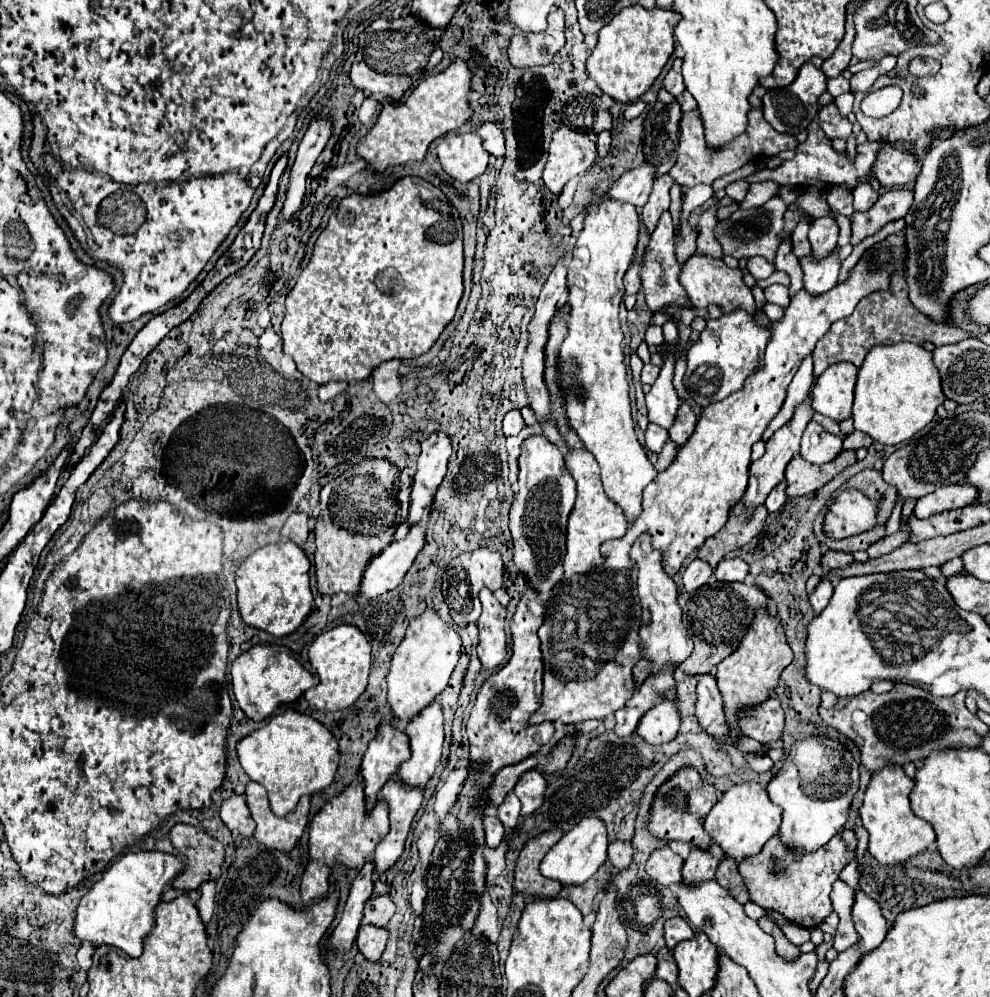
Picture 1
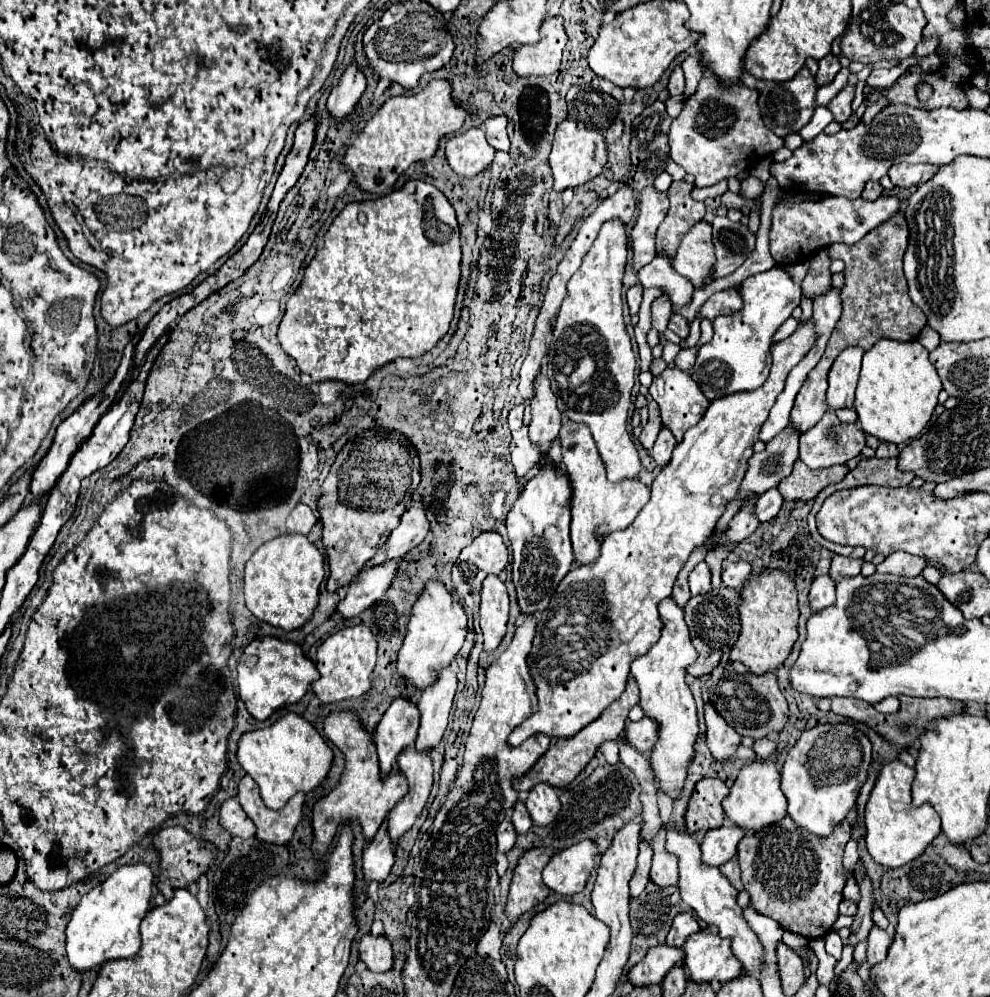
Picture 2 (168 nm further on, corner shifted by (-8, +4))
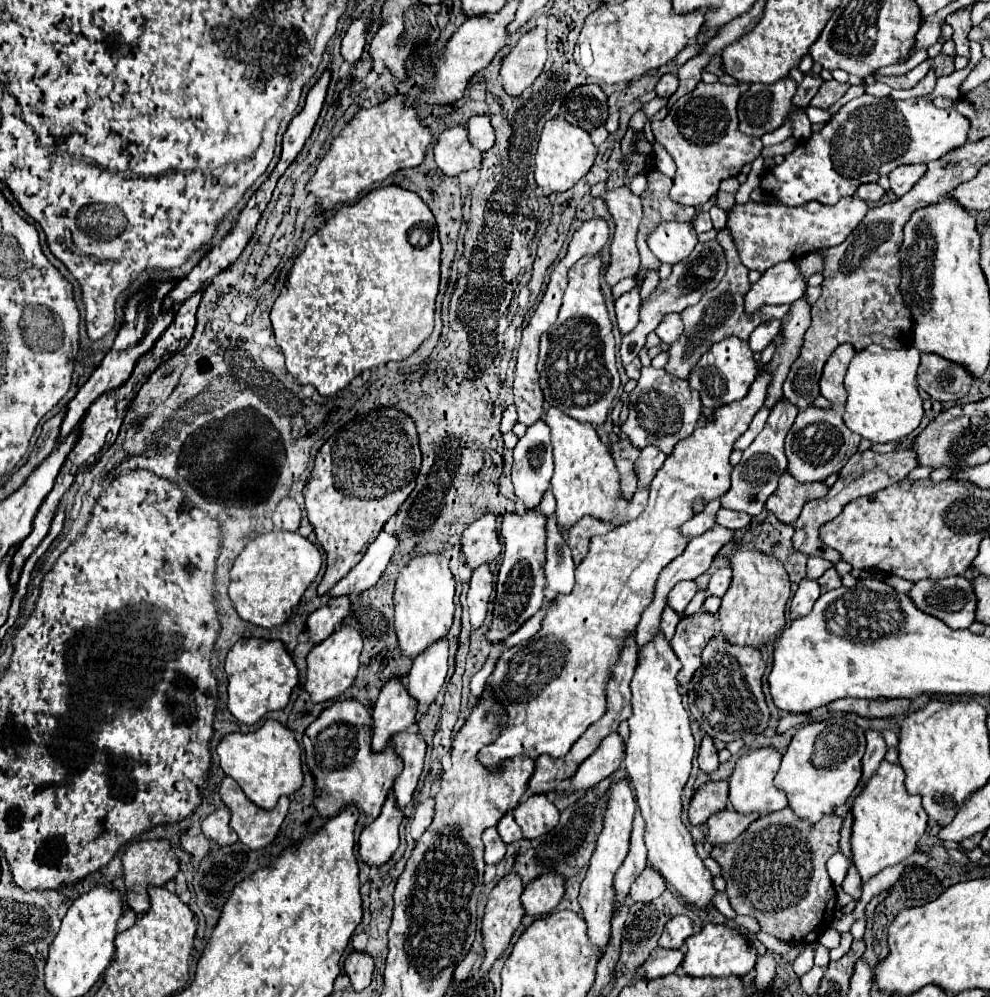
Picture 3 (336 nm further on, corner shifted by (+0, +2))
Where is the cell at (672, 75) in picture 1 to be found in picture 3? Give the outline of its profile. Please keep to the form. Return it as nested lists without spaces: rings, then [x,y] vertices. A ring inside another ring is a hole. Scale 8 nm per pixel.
[[[665,73],[665,75],[659,79],[655,91],[657,91],[659,97],[669,99],[669,97],[675,93],[677,85],[679,85],[679,81],[677,81],[677,73]]]

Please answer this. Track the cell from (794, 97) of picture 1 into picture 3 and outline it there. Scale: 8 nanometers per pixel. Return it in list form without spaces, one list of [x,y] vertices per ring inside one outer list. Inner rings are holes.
[[[791,77],[773,85],[753,83],[739,101],[739,129],[755,137],[779,129],[791,113],[795,91],[797,83]]]

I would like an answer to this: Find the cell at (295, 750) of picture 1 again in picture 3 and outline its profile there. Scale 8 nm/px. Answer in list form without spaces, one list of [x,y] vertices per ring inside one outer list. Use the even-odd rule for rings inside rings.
[[[267,719],[257,731],[225,735],[217,753],[221,769],[233,777],[245,795],[261,809],[273,809],[281,795],[291,795],[303,785],[301,745],[295,741],[293,731],[279,721]]]

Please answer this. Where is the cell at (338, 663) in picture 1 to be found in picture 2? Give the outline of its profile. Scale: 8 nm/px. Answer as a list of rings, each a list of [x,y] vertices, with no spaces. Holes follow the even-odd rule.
[[[355,625],[333,633],[317,649],[317,671],[321,677],[311,683],[315,695],[321,699],[321,703],[335,703],[343,699],[361,697],[371,689],[371,673],[375,667],[375,659],[377,641],[369,627]]]

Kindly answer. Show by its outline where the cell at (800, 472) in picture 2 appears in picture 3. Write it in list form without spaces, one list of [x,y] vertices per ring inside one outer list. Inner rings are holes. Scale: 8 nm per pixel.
[[[783,473],[777,493],[773,493],[773,497],[769,497],[765,507],[771,513],[775,513],[777,519],[781,519],[783,523],[795,523],[803,509],[803,503],[809,499],[821,499],[827,495],[827,491],[829,491],[829,487],[823,481],[799,483],[793,479],[793,475]]]

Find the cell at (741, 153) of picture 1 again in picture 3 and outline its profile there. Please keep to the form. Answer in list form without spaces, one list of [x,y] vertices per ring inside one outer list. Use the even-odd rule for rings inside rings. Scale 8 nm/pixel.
[[[703,83],[683,95],[667,113],[663,121],[653,121],[651,129],[655,141],[661,143],[677,165],[677,177],[673,179],[671,197],[683,205],[703,205],[717,191],[719,183],[727,177],[735,177],[745,163],[753,163],[761,153],[761,139],[737,131],[737,103],[741,91],[737,85]]]

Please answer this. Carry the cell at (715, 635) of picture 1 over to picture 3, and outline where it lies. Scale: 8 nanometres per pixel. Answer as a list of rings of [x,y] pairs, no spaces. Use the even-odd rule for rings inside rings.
[[[705,611],[681,617],[677,631],[671,639],[673,651],[679,657],[679,661],[683,663],[683,667],[677,675],[677,681],[681,685],[685,685],[693,677],[693,673],[701,667],[701,651],[715,635],[715,629],[713,629],[715,621],[717,621],[715,615],[705,613]]]

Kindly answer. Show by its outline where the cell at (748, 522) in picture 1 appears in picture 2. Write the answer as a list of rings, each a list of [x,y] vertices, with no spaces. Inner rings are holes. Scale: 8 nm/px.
[[[717,547],[711,553],[707,553],[707,557],[705,557],[705,563],[711,569],[711,587],[713,589],[717,589],[721,585],[721,563],[723,563],[723,559],[727,557],[727,553],[731,549],[733,547]]]

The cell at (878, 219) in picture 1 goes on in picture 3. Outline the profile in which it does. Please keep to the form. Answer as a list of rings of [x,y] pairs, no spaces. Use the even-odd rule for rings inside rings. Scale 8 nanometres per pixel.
[[[845,197],[835,205],[821,205],[817,201],[809,201],[799,207],[787,207],[781,203],[767,205],[767,203],[749,201],[745,205],[733,207],[727,219],[727,229],[731,231],[737,243],[743,265],[763,273],[771,265],[793,261],[793,259],[797,261],[805,257],[809,251],[839,245],[861,223],[867,211],[869,211],[869,205],[861,201],[859,197]]]

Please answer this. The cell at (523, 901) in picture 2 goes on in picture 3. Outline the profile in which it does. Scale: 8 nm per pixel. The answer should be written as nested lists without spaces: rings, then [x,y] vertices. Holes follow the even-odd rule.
[[[503,877],[495,889],[489,893],[489,901],[483,917],[483,943],[485,961],[481,965],[481,975],[485,977],[495,959],[507,949],[515,929],[519,927],[525,911],[521,909],[523,881],[521,877]]]

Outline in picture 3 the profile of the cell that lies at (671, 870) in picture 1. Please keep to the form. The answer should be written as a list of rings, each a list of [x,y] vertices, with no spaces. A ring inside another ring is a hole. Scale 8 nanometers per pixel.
[[[645,867],[643,873],[635,879],[635,883],[631,885],[631,901],[643,901],[649,903],[653,899],[657,899],[661,893],[665,891],[665,879],[653,869],[653,867]]]

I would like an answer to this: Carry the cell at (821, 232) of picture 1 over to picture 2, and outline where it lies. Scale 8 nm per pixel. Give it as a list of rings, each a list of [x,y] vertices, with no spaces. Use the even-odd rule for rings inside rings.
[[[819,251],[811,261],[809,261],[809,273],[801,283],[803,297],[815,299],[817,295],[825,295],[831,289],[831,273],[829,273],[829,263],[831,259],[827,257],[827,251]]]

